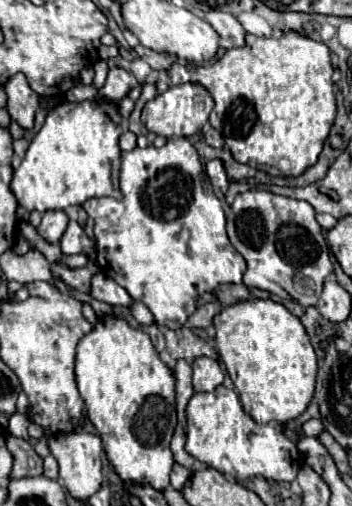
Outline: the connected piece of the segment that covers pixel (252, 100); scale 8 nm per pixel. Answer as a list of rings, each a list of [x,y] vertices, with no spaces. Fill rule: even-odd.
[[[286,33],[280,39],[246,35],[244,47],[234,47],[216,63],[204,66],[183,66],[174,63],[168,70],[172,85],[200,83],[214,99],[210,125],[224,137],[228,149],[238,163],[266,171],[278,177],[298,177],[318,161],[324,141],[336,117],[336,99],[332,85],[330,49],[310,37]]]

